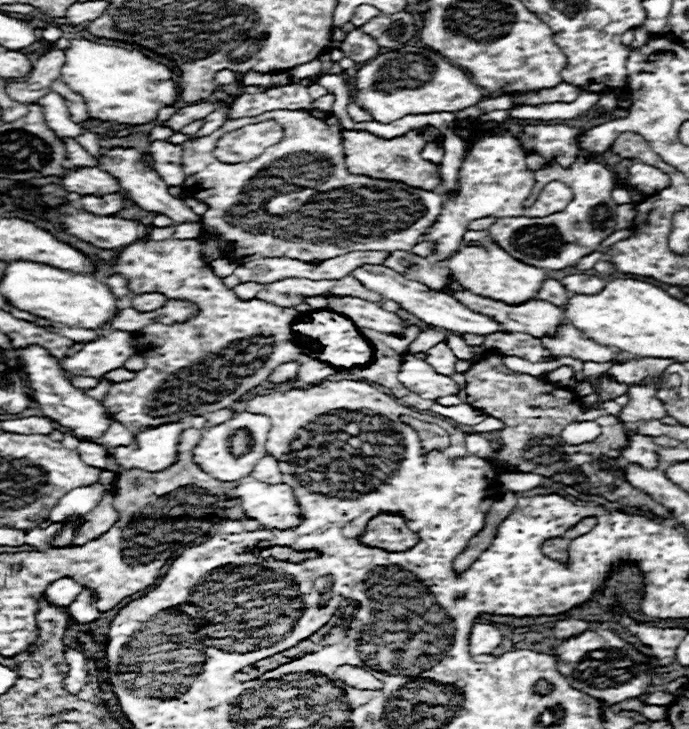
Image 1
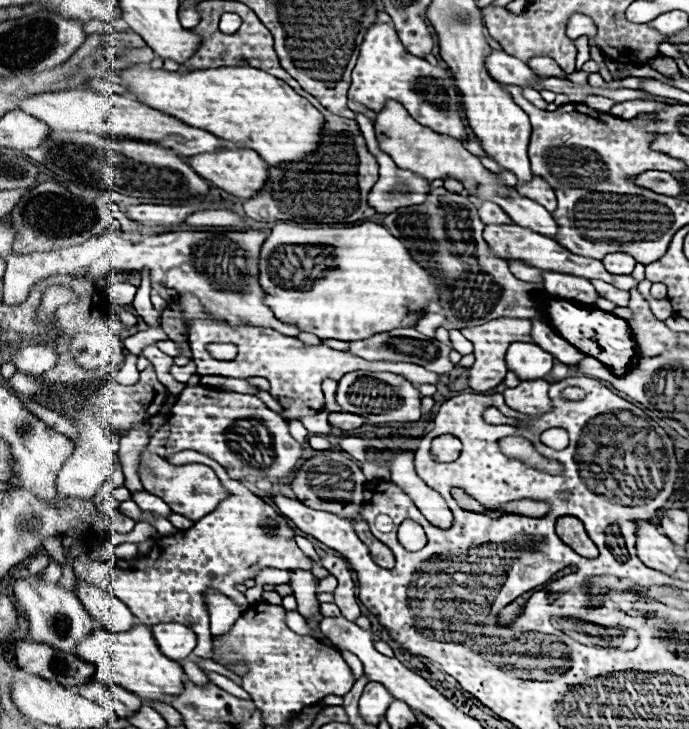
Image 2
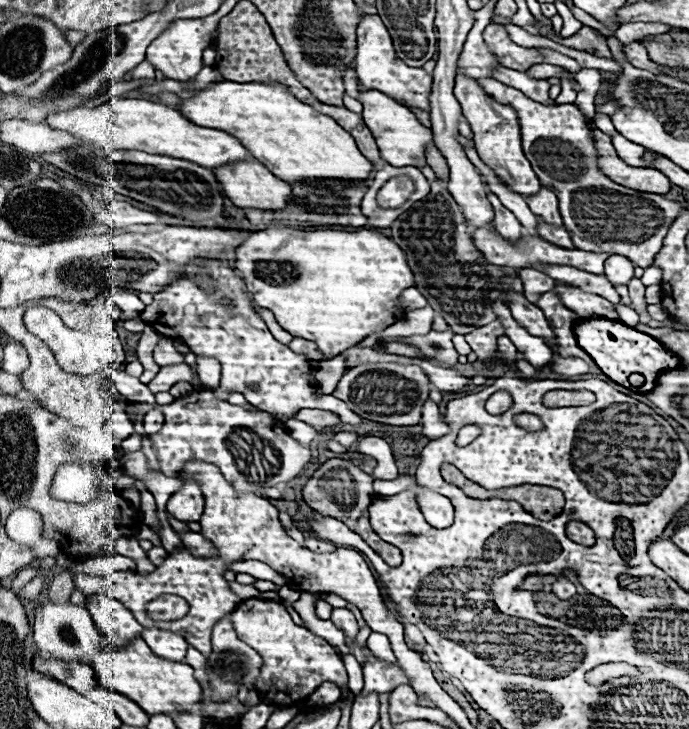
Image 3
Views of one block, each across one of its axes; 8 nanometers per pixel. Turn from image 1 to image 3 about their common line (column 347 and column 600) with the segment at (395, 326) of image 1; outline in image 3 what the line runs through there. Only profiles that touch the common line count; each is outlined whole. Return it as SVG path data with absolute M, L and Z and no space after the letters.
M556 284L554 292L560 296L562 304L576 312L580 318L590 318L590 316L602 316L608 320L618 320L618 314L614 312L612 304L604 300L602 296L582 292L580 288L572 288L568 284Z

